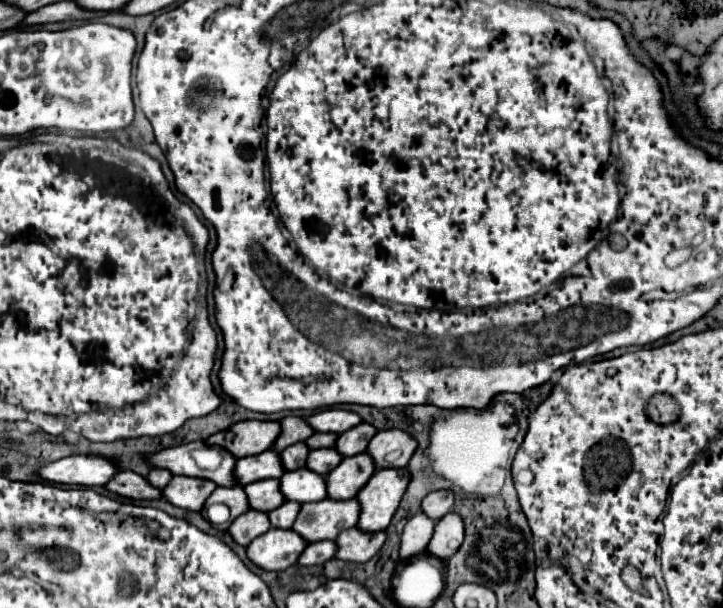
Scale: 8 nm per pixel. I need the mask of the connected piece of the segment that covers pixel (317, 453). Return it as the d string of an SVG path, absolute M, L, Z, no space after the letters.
M327 448L327 450L311 450L307 456L307 470L313 470L321 476L327 476L339 462L341 462L341 454L335 448Z

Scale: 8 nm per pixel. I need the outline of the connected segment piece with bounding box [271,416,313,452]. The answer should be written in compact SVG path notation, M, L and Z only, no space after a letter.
M287 416L279 424L281 424L281 432L279 432L275 444L271 446L275 452L281 452L281 450L285 450L291 444L305 442L313 434L313 430L307 426L307 422L303 422L297 416Z

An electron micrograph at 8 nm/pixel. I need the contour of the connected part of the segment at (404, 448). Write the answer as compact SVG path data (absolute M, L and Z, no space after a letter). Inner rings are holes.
M383 430L377 432L369 446L367 454L375 462L375 470L383 468L405 468L415 452L415 440L401 430Z

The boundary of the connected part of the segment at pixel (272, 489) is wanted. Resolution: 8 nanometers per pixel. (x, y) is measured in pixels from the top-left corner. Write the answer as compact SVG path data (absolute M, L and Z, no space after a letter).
M261 480L261 482L253 482L251 486L243 488L249 500L249 508L251 510L263 510L263 512L271 512L275 508L279 508L285 498L279 490L279 480Z

